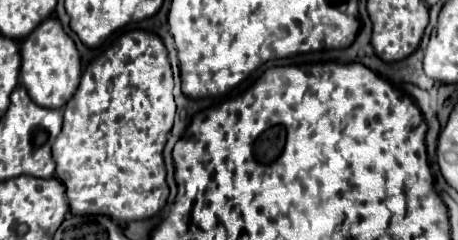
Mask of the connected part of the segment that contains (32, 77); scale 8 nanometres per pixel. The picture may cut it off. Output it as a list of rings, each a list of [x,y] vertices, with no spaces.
[[[45,19],[23,43],[21,43],[21,81],[29,91],[29,97],[49,109],[61,109],[75,95],[81,79],[81,57],[73,39],[65,33],[59,19]]]

